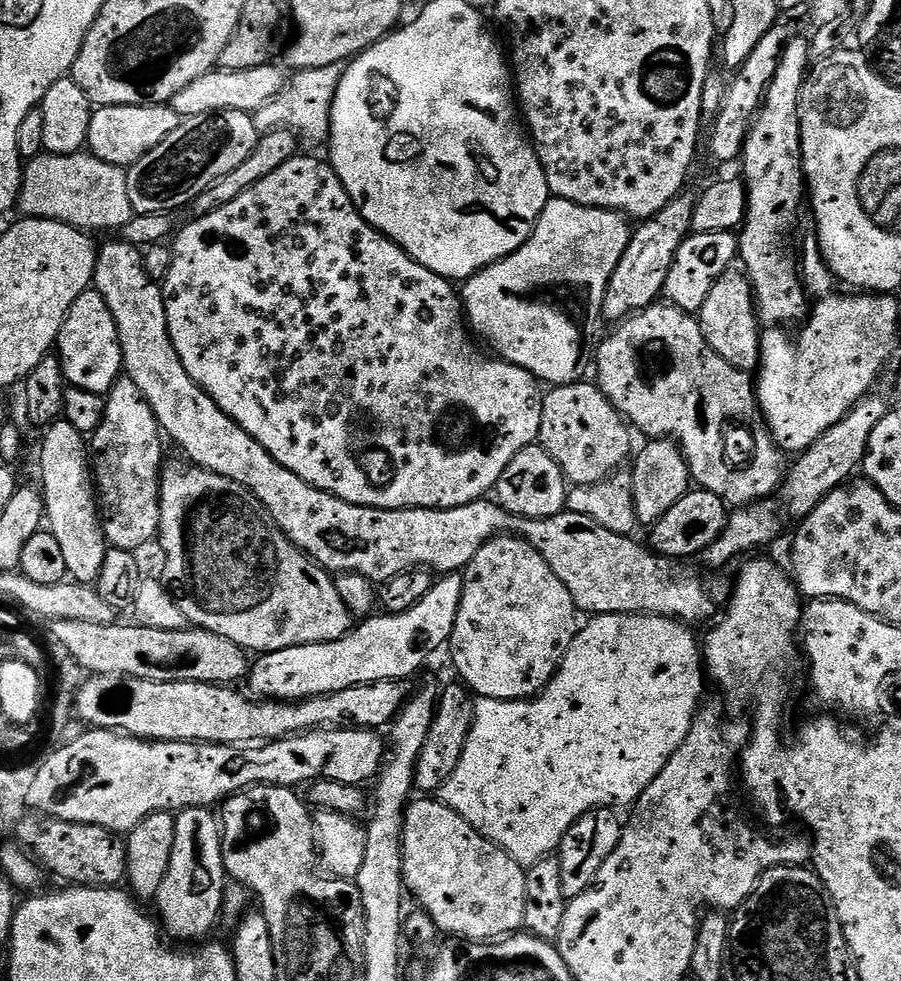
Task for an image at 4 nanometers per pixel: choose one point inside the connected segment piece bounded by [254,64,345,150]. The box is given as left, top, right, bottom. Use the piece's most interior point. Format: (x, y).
(304, 106)

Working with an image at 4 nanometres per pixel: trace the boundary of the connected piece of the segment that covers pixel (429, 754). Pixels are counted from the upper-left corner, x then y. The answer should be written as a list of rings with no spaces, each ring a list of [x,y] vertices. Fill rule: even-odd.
[[[463,683],[448,684],[438,696],[436,717],[432,720],[430,734],[426,734],[426,742],[422,742],[422,754],[418,754],[416,763],[416,788],[424,794],[439,793],[440,788],[448,781],[450,774],[458,767],[458,758],[462,758],[462,750],[466,750],[466,738],[470,738],[470,730],[474,722],[474,696]]]

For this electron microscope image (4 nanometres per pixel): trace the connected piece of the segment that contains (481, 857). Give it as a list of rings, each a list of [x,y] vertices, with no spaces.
[[[438,798],[413,799],[404,811],[402,866],[405,889],[436,924],[441,933],[460,942],[491,942],[519,933],[526,914],[526,869],[518,866],[494,842],[490,842],[462,814],[454,814]]]

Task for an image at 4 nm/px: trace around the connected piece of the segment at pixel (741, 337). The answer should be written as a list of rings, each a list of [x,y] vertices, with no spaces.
[[[726,271],[722,278],[718,278],[718,282],[714,282],[710,294],[706,294],[706,302],[702,302],[698,319],[708,345],[726,362],[730,362],[730,366],[749,374],[759,369],[762,332],[758,327],[756,297],[752,294],[752,283],[743,271]]]

